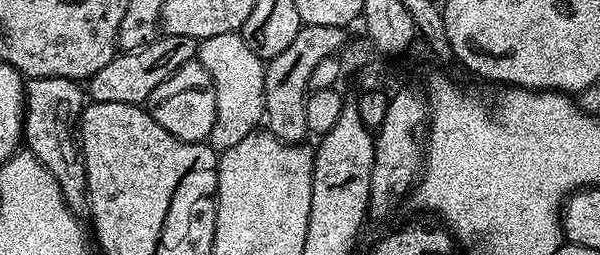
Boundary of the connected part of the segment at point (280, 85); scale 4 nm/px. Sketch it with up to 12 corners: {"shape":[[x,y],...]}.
{"shape":[[302,25],[265,62],[269,133],[301,144],[305,100],[320,61],[342,53],[339,26]]}

